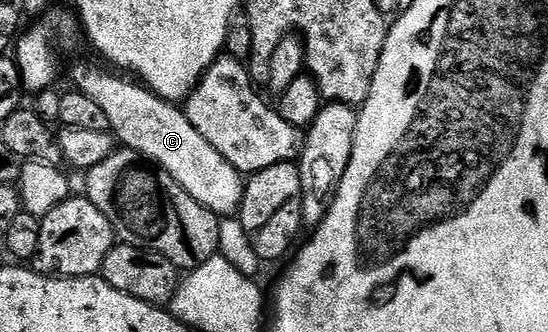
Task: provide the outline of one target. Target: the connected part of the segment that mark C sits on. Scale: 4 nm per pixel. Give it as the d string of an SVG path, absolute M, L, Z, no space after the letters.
M75 66L71 70L71 78L75 81L72 82L74 89L90 96L105 111L105 117L111 125L110 133L114 134L126 149L136 150L142 158L160 166L166 174L173 176L173 180L181 184L181 188L185 188L185 192L189 192L189 196L193 196L193 200L197 200L212 214L234 215L242 204L245 183L239 171L233 168L233 164L229 164L229 160L225 160L225 156L221 156L221 152L217 152L217 148L213 148L213 144L209 144L209 140L205 140L205 136L201 136L201 132L197 132L197 128L193 128L186 113L176 103L166 102L146 86L134 81L126 82L125 79L118 78L123 76L115 74L102 74L95 66Z

